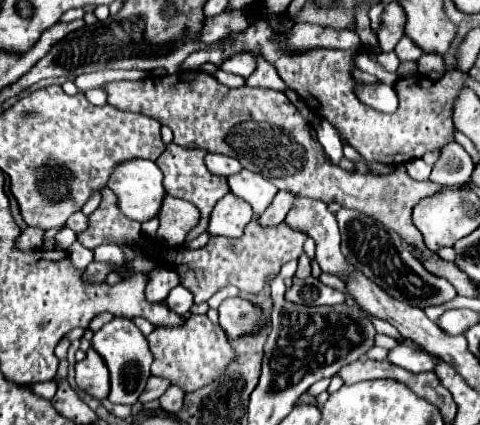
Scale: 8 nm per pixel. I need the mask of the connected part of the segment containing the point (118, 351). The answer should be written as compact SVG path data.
M113 317L109 323L105 323L97 333L93 333L91 339L93 349L103 357L109 373L111 373L111 403L125 403L133 405L139 397L139 393L145 389L145 383L149 379L149 367L153 361L153 355L147 347L145 335L133 325L131 319Z

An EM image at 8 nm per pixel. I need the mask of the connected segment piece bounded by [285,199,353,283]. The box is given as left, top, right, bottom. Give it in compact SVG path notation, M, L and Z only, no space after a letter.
M297 199L285 221L315 239L317 263L323 273L335 275L345 283L351 279L353 267L339 251L339 227L335 215L327 209L327 203L315 199Z

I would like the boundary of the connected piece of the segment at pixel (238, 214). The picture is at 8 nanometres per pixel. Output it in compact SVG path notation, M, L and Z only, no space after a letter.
M227 193L215 203L215 209L211 213L211 221L207 231L211 237L223 235L223 237L239 237L243 235L245 225L251 221L253 209L243 199Z

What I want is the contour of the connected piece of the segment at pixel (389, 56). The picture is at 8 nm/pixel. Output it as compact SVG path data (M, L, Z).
M394 51L389 53L381 53L378 56L378 62L388 71L396 73L399 67L400 60L395 55Z

